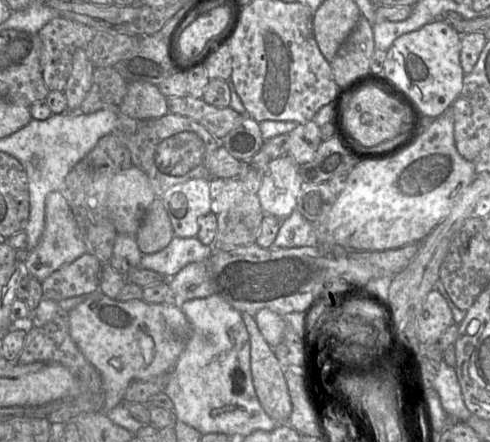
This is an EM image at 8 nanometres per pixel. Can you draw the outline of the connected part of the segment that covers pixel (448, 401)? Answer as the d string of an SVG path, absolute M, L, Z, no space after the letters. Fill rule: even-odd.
M444 360L439 363L433 388L439 394L442 407L452 421L466 422L472 415L464 403L455 369Z

